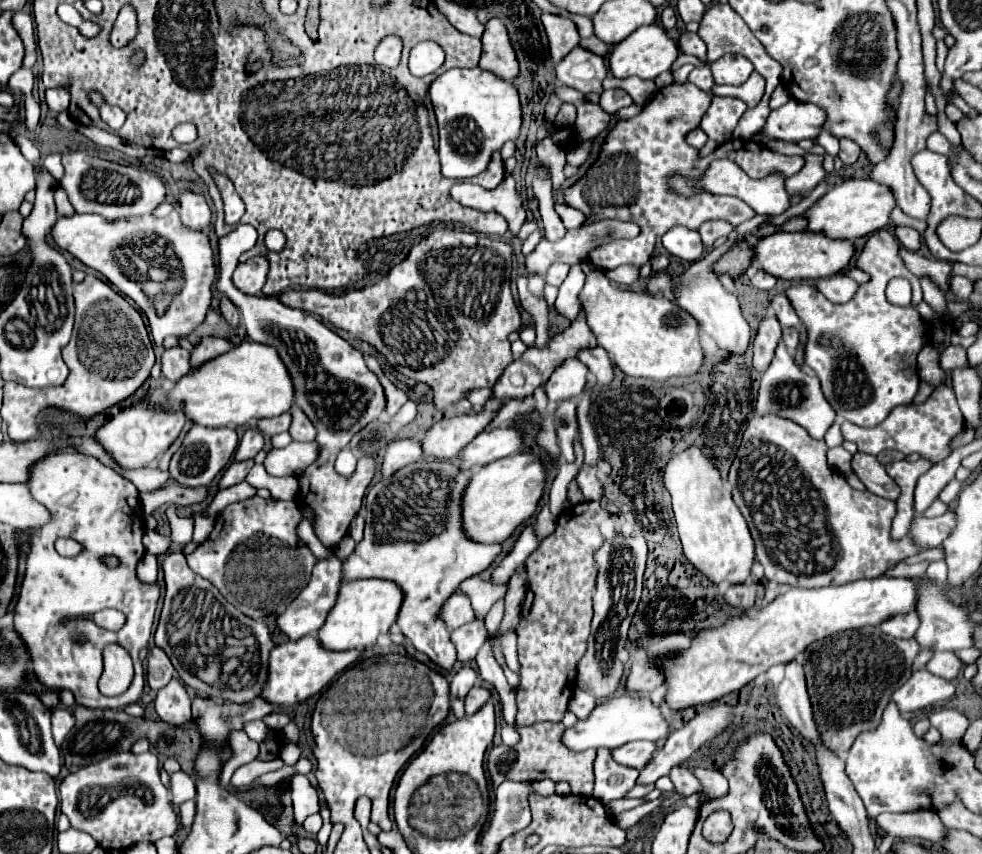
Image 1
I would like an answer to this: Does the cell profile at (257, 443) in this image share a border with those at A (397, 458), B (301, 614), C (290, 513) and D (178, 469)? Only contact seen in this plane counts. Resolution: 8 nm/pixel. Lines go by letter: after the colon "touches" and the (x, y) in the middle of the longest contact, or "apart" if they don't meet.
A: apart
B: apart
C: apart
D: touches (235, 449)

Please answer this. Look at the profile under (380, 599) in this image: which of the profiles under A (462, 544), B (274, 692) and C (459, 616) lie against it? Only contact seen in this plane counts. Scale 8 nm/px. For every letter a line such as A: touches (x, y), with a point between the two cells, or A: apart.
A: touches (384, 579)
B: touches (334, 650)
C: apart

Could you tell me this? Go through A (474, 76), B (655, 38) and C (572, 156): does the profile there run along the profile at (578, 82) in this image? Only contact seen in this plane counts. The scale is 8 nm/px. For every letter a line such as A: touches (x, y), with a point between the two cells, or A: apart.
A: apart
B: touches (607, 65)
C: apart

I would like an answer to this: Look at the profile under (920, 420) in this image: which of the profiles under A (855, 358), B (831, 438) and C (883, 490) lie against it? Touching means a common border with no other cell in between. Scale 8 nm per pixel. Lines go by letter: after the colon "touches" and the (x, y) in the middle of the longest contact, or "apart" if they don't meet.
A: touches (880, 422)
B: touches (841, 431)
C: touches (867, 453)

